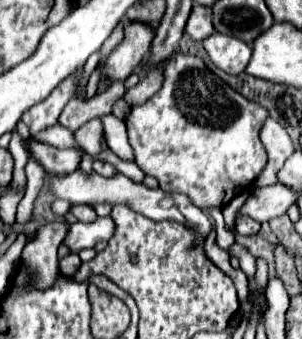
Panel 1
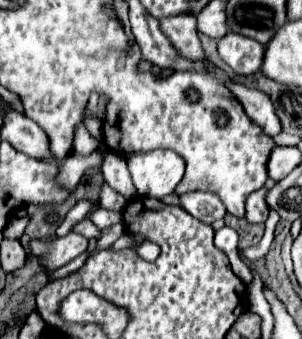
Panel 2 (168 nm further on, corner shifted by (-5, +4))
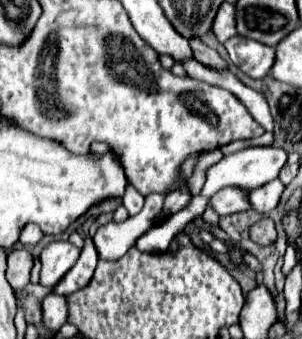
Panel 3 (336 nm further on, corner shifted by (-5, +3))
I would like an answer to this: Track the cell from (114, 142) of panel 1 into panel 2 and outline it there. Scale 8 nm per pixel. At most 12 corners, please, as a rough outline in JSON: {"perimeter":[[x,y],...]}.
{"perimeter":[[172,150],[130,152],[140,196],[174,192],[184,160]]}

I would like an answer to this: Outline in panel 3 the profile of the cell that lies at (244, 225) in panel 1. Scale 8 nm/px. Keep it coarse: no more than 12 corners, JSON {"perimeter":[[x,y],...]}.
{"perimeter":[[274,179],[250,191],[252,209],[272,211],[284,193],[284,183]]}

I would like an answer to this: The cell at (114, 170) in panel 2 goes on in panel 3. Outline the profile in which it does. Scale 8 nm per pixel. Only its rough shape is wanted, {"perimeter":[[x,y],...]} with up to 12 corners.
{"perimeter":[[132,185],[126,187],[122,205],[130,215],[144,207],[142,197]]}

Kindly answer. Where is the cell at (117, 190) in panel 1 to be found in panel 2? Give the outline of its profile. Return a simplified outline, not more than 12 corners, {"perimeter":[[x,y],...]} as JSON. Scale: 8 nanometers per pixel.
{"perimeter":[[186,192],[178,200],[206,224],[226,214],[212,192]]}

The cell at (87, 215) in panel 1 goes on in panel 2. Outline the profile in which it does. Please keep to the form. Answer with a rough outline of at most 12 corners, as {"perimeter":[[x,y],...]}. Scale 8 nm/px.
{"perimeter":[[98,208],[90,220],[102,230],[122,222],[120,212]]}

